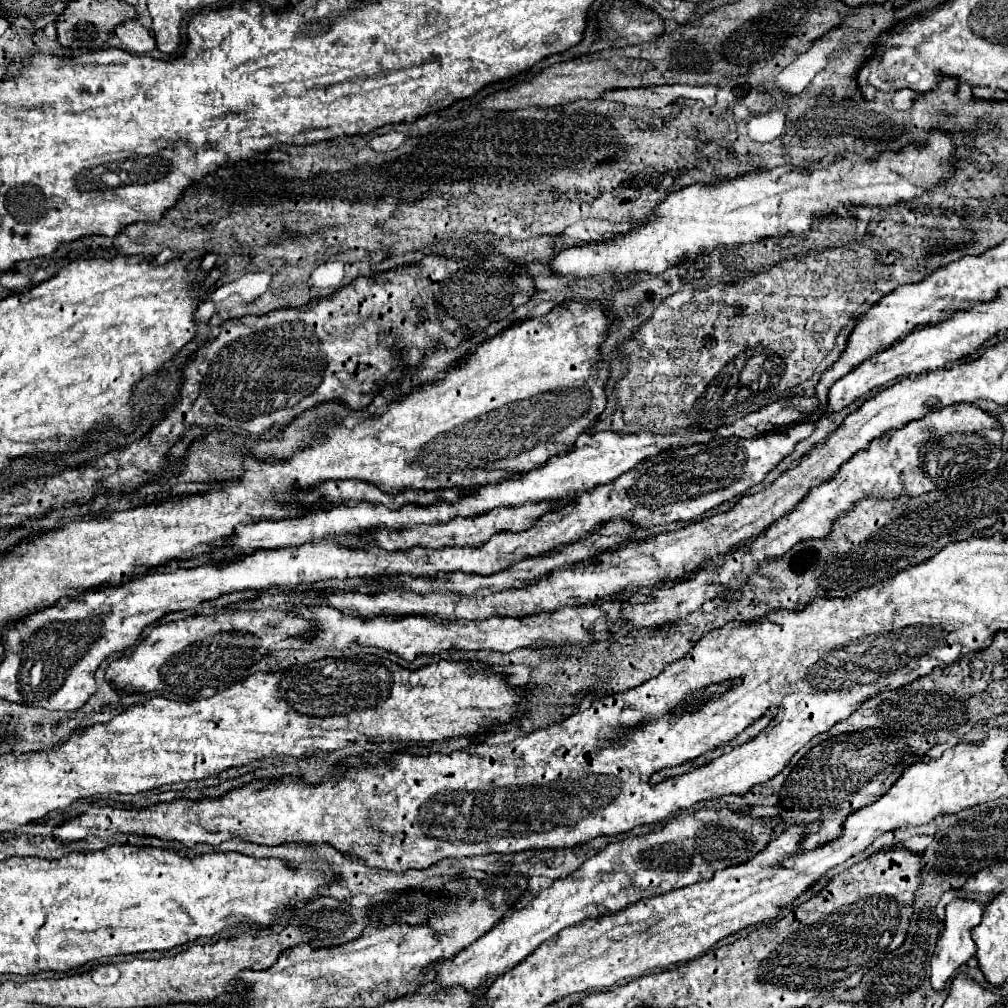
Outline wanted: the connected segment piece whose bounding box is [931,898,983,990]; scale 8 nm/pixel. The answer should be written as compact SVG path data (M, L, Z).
M959 898L959 900L953 900L951 904L947 904L943 932L937 940L935 954L931 958L931 986L935 990L943 990L947 986L949 978L955 974L955 970L977 952L977 944L971 938L971 928L981 922L981 914L983 914L983 906L975 904L975 900Z

